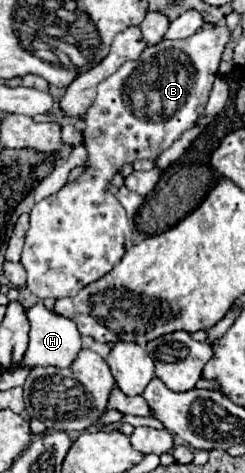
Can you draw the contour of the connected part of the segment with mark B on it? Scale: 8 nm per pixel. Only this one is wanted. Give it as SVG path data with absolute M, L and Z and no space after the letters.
M204 26L184 40L162 40L154 46L148 46L140 54L140 58L122 64L98 86L98 96L84 116L84 146L88 150L84 172L74 182L66 182L56 194L36 202L30 212L30 228L26 232L20 262L26 268L28 290L32 294L42 300L74 296L84 286L108 274L120 262L126 248L134 246L136 238L132 232L132 224L126 216L124 206L114 194L110 194L110 182L122 170L122 166L132 164L134 160L158 158L160 152L170 148L182 136L182 132L190 130L196 124L208 102L226 42L228 38L224 26Z

